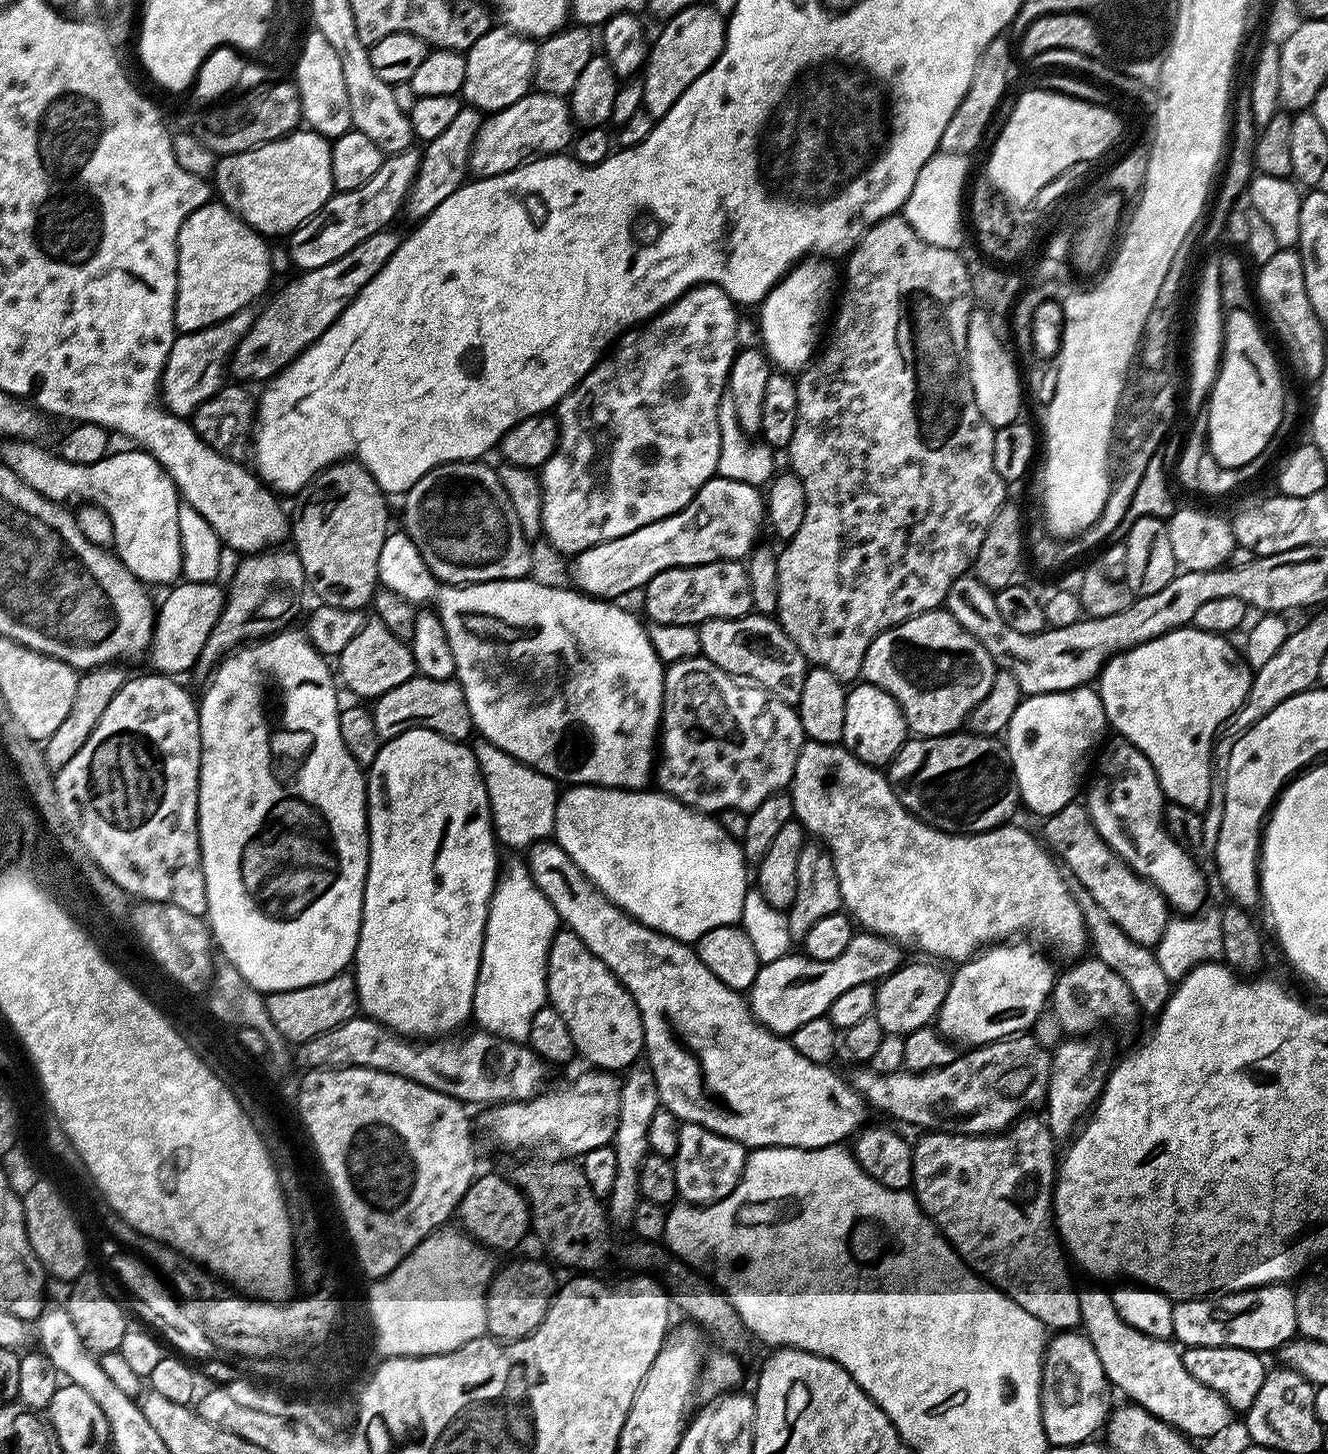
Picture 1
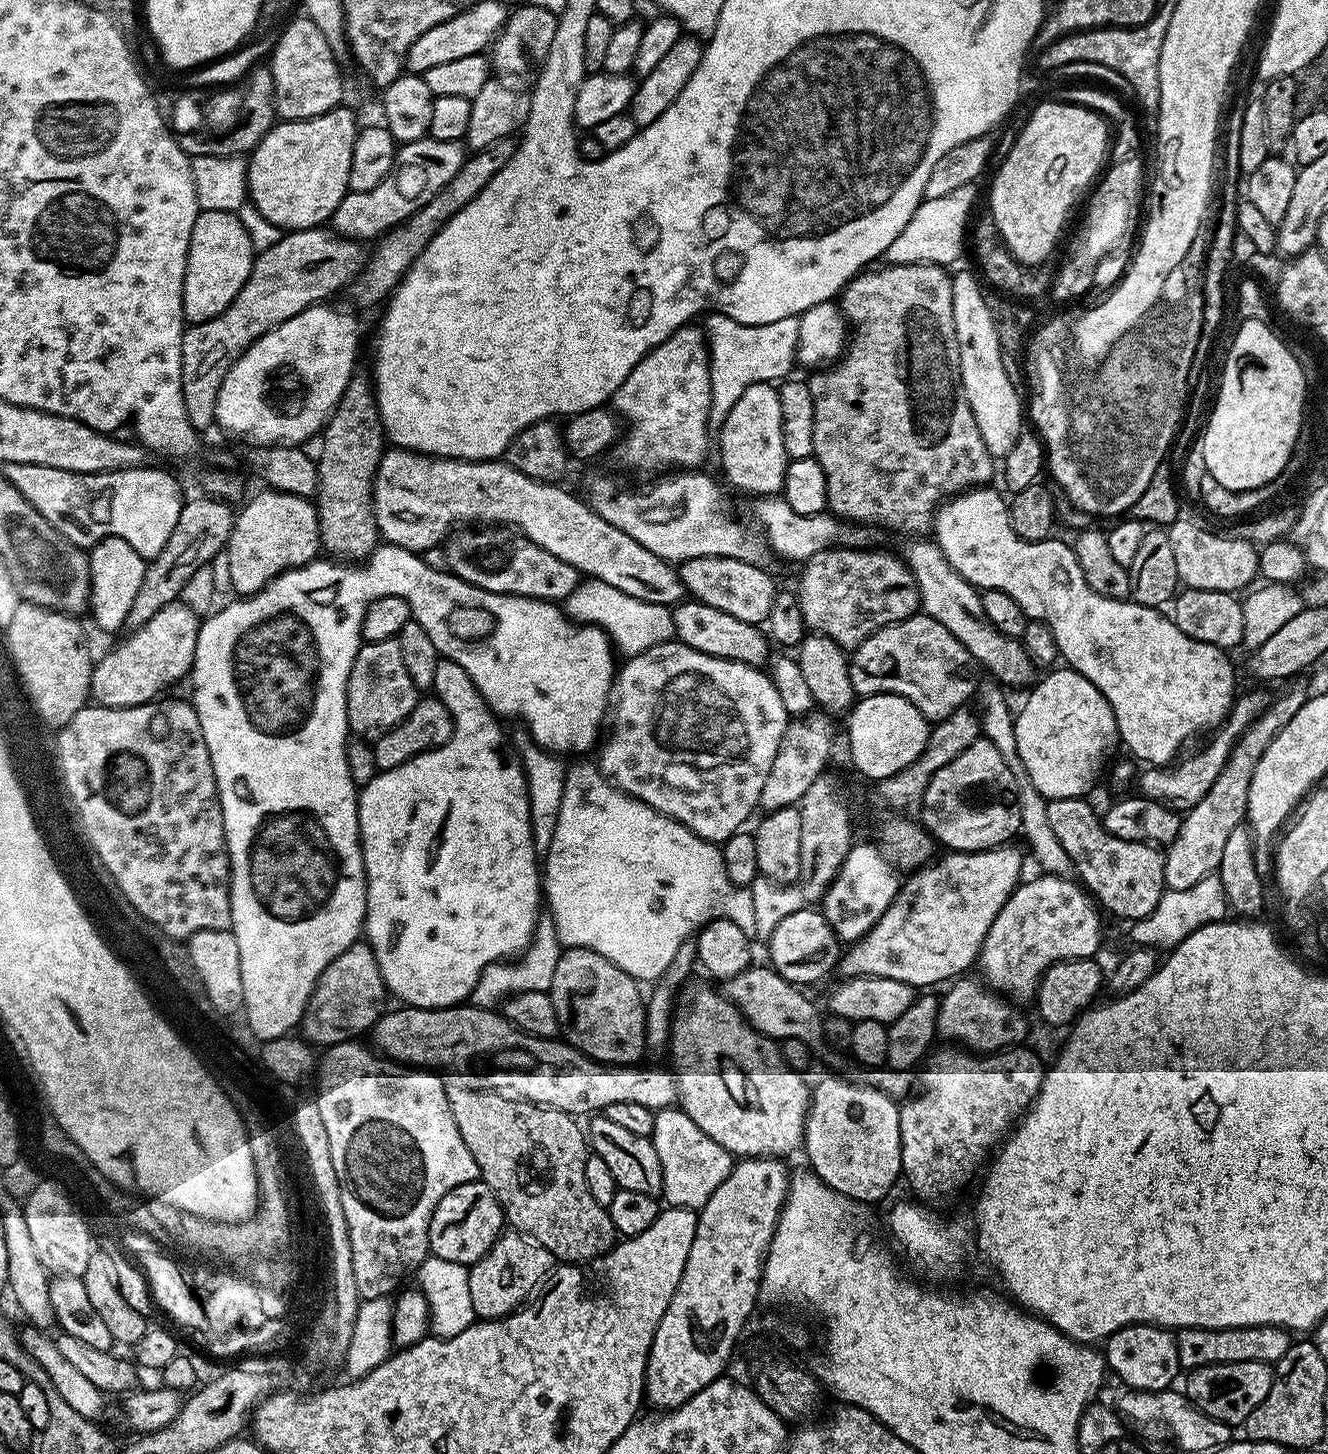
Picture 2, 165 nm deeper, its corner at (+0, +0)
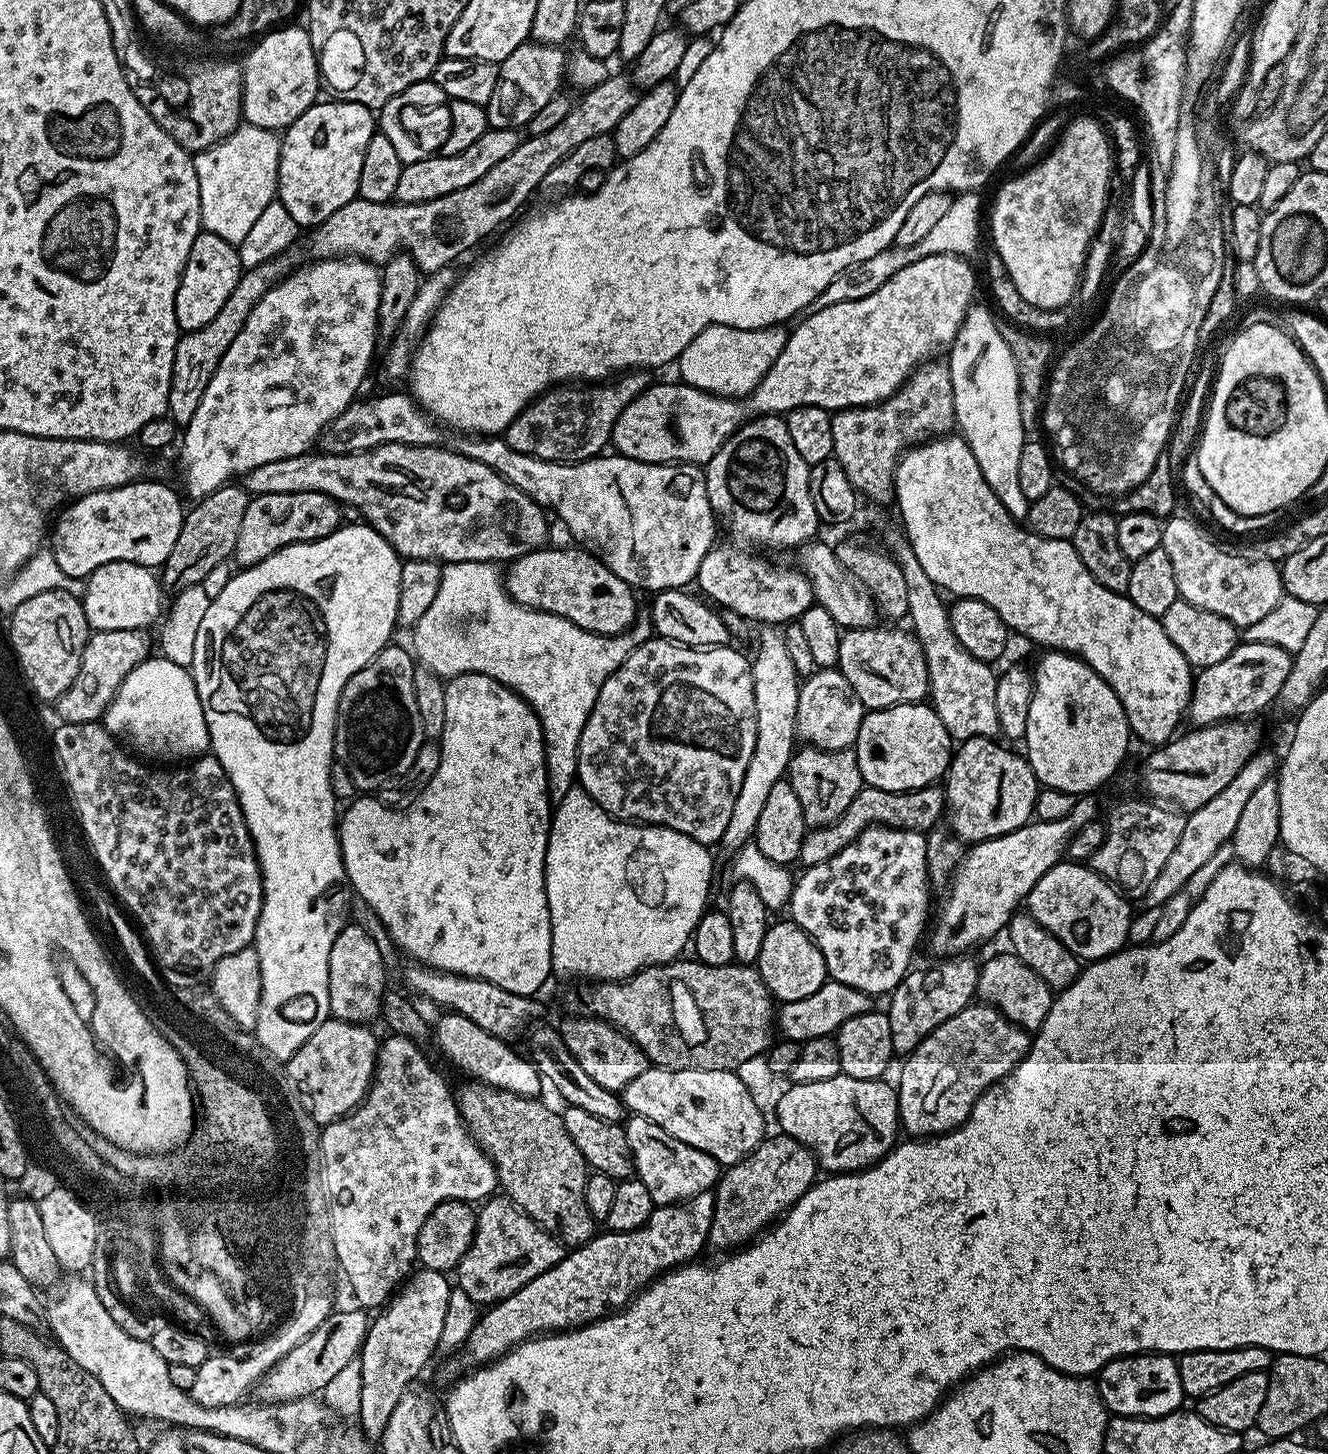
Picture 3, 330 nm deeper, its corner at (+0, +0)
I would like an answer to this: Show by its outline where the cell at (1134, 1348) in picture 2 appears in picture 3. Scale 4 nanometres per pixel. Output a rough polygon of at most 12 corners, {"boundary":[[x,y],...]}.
{"boundary":[[1120,1356],[1098,1373],[1100,1401],[1135,1420],[1181,1411],[1177,1357]]}

